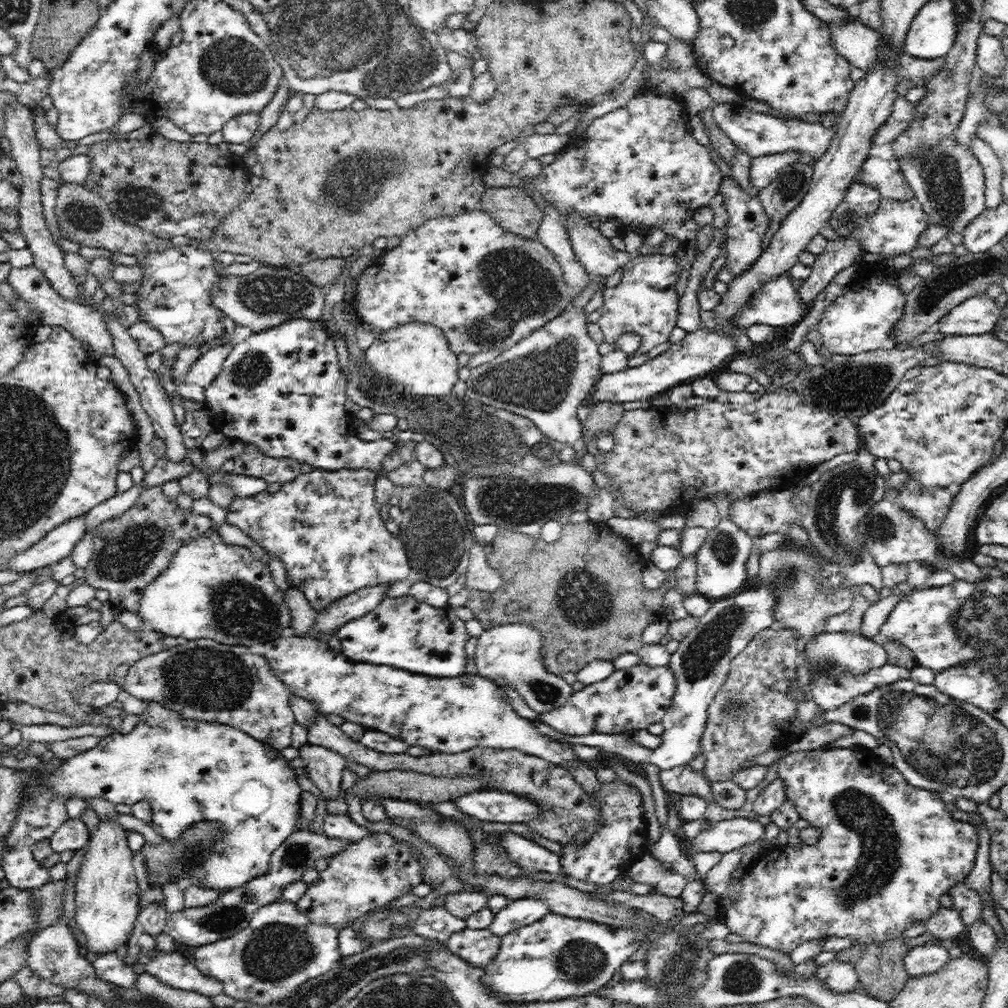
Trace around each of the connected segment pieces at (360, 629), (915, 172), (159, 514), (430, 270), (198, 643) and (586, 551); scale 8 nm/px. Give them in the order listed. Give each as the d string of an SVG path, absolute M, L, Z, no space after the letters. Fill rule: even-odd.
M400 596L386 598L376 610L362 618L354 619L343 624L336 631L341 641L341 652L358 662L383 664L392 668L404 668L404 671L419 675L450 678L460 676L465 672L465 645L471 638L464 625L465 620L457 613L457 609L448 604L435 607L414 600L412 597Z
M942 137L928 148L897 156L893 161L912 185L916 198L930 215L930 222L952 225L952 231L961 234L966 225L986 208L983 167L973 150L973 146L956 137Z
M162 485L145 488L134 504L119 515L94 530L90 538L94 557L84 568L84 579L98 590L108 590L114 605L136 610L142 589L166 568L176 549L214 524L208 514L194 513L170 500Z
M481 206L480 208L463 210L454 215L434 217L417 226L414 230L407 232L401 237L398 246L394 246L394 248L388 250L384 256L375 260L373 264L368 266L360 275L356 299L354 299L352 305L358 316L365 318L366 322L372 324L376 336L383 333L387 328L406 323L407 321L413 321L414 319L430 321L430 323L437 324L442 328L442 331L446 333L452 351L456 352L456 354L466 352L473 355L480 351L487 352L495 348L501 351L508 350L511 346L520 342L520 340L528 338L530 335L533 335L534 332L538 332L538 330L541 330L541 328L553 322L553 320L562 317L562 314L572 307L573 300L574 297L572 293L570 293L566 279L564 279L564 271L562 271L562 266L560 266L558 255L549 248L546 248L546 245L537 241L537 239L521 237L506 229L506 227L502 226L502 223L498 221L498 218L490 213L488 208Z
M211 639L188 640L182 646L138 659L117 685L143 701L166 701L188 718L242 728L280 751L292 747L292 725L296 720L287 705L291 692L273 675L266 661L250 653L248 647L224 645Z
M568 520L564 521L561 540L553 546L540 546L535 537L528 534L499 529L496 538L493 540L493 544L488 547L483 547L483 549L486 551L488 567L492 571L499 572L500 577L503 578L504 587L500 588L498 592L494 592L494 594L485 593L482 592L482 590L470 587L466 599L464 600L465 606L474 613L474 617L481 622L484 629L489 629L490 627L499 624L512 624L514 622L526 623L538 628L545 637L543 648L546 665L548 665L548 668L554 674L564 675L568 674L568 672L574 672L574 674L577 674L582 668L588 666L592 660L616 659L620 658L622 654L640 653L642 648L646 646L642 641L644 630L646 630L650 624L654 624L654 622L662 622L662 620L666 618L666 604L664 604L664 600L666 600L665 589L660 587L656 590L644 590L642 578L645 562L642 560L641 554L639 553L638 545L634 544L634 542L630 542L630 540L621 535L615 534L602 521L597 523L587 521L580 522L580 524L572 524L572 522ZM510 598L518 598L520 601L520 607L522 607L522 610L520 610L520 614L516 614L516 616L504 616L504 614L502 614L501 610L503 604L507 600L510 600Z

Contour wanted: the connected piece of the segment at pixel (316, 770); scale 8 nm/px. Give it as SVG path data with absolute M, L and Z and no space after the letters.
M315 745L303 747L300 754L306 761L306 771L310 772L310 779L320 789L322 798L327 802L338 802L341 772L345 766L350 766L348 756Z

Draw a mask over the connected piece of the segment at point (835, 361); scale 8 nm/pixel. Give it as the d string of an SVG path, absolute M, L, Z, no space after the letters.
M910 345L908 348L870 349L860 354L831 354L822 357L820 364L801 366L800 386L795 389L801 403L818 411L826 411L832 416L860 420L872 410L882 408L886 400L898 386L903 374L914 368L925 358L925 347Z

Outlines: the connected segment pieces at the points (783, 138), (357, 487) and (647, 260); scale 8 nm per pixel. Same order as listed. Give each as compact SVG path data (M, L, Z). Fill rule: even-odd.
M720 103L713 108L713 122L728 139L748 157L758 159L786 152L790 149L802 150L815 158L821 157L830 146L834 127L824 128L820 122L809 123L804 120L778 118L766 112L754 112L741 106L740 103Z
M342 468L342 470L326 470L326 469L313 469L311 472L302 472L298 476L295 476L292 480L286 481L282 484L281 490L278 492L268 492L268 490L262 490L258 492L258 495L254 496L234 496L234 499L228 506L226 506L226 518L224 522L228 526L232 526L246 534L250 539L260 547L264 548L269 552L269 556L282 562L284 570L288 575L289 586L296 586L300 592L304 592L304 596L308 599L308 602L312 605L312 608L318 614L324 614L327 612L334 603L338 600L345 599L346 596L350 596L353 592L360 590L361 588L378 584L381 582L396 582L402 581L406 578L411 578L411 568L409 566L409 561L402 546L402 542L397 538L397 536L387 530L385 526L385 521L383 520L383 510L381 505L378 503L376 492L375 492L375 480L377 475L377 470L370 468ZM318 586L320 594L314 594L314 590L308 594L308 588L314 588Z
M661 253L632 256L623 267L621 282L615 287L603 290L604 306L597 320L606 344L616 349L616 340L621 334L634 331L642 336L642 346L634 353L648 355L660 344L670 338L672 330L678 324L678 307L680 299L676 286L682 280L684 266L680 266L678 256Z

